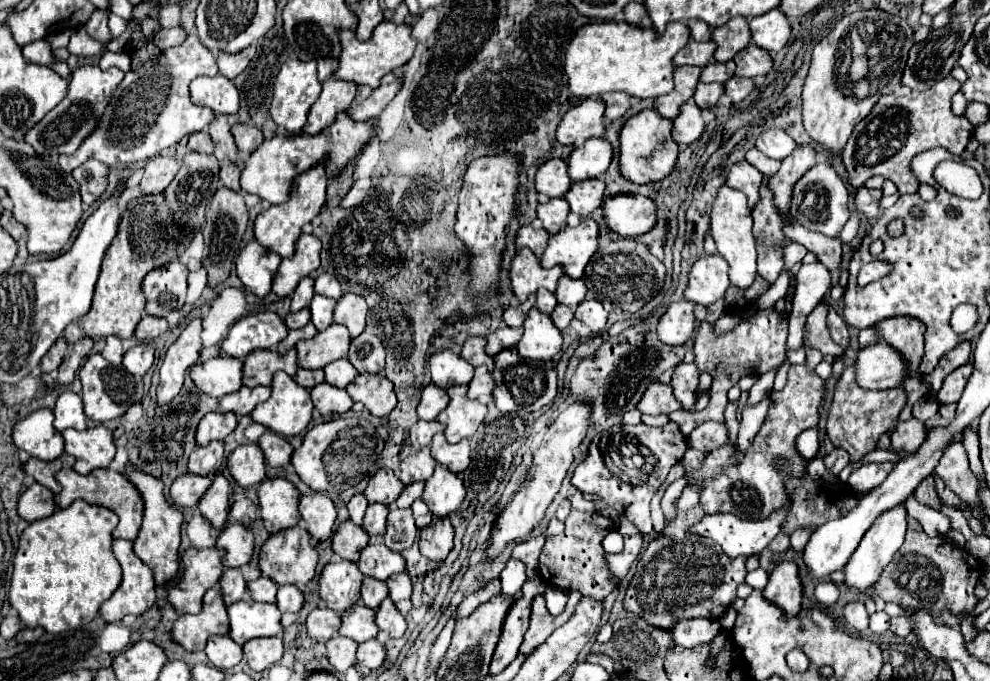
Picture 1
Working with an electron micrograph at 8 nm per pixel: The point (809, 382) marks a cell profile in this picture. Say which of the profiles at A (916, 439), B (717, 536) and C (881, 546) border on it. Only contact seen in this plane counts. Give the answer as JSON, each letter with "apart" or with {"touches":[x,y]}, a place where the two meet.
{"A":"apart","B":{"touches":[747,518]},"C":"apart"}

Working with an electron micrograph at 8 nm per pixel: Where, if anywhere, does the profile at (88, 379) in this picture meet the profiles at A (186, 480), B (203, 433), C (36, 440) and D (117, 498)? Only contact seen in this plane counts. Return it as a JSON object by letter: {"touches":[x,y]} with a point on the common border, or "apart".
{"A":"apart","B":"apart","C":"apart","D":"apart"}

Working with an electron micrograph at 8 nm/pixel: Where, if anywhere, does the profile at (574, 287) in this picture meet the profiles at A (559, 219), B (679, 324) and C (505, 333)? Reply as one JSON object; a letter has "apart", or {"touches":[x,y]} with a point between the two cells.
{"A":"apart","B":"apart","C":"apart"}

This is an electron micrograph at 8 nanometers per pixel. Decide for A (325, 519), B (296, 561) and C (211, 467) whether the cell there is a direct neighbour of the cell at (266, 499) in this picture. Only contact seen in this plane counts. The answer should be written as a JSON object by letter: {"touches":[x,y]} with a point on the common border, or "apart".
{"A":{"touches":[298,510]},"B":{"touches":[286,528]},"C":"apart"}

